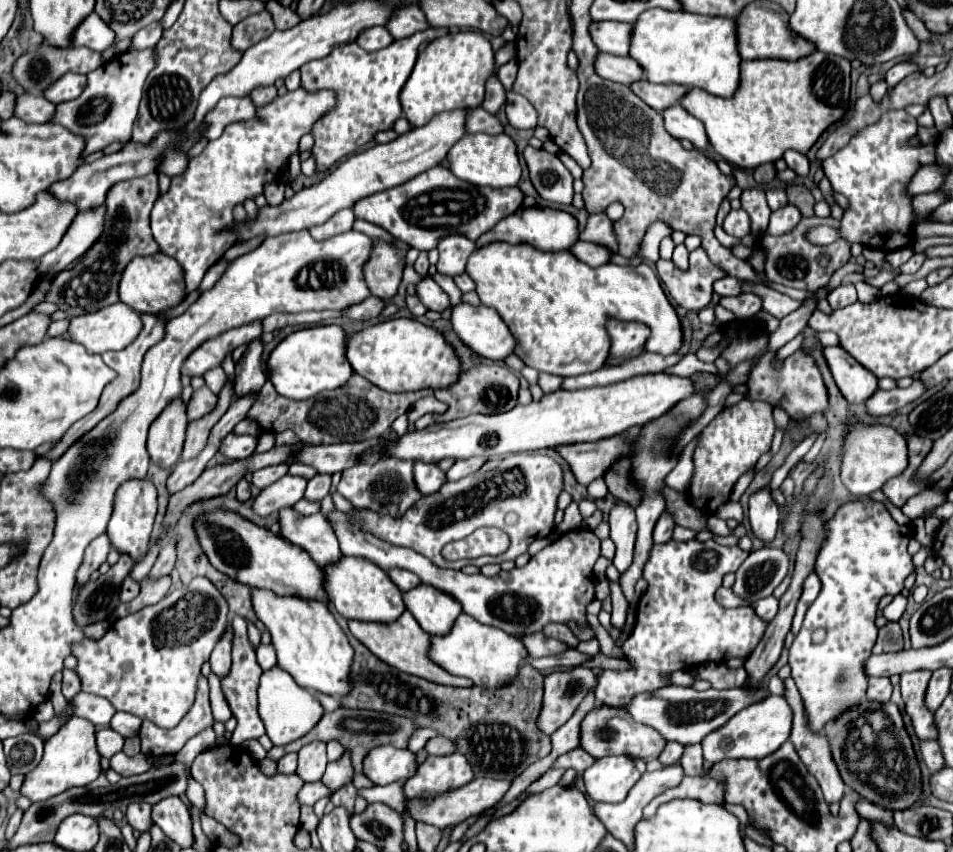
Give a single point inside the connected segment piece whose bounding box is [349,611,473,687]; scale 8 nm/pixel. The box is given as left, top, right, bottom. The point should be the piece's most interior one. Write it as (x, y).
(404, 645)

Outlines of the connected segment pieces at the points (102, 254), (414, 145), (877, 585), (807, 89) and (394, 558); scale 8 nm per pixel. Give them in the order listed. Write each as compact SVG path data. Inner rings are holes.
M157 175L133 177L127 181L115 183L113 189L107 193L107 201L105 201L109 217L107 217L103 237L87 251L85 259L75 269L63 271L53 279L47 301L59 305L59 309L67 311L69 317L93 313L107 305L117 303L119 279L125 265L131 261L131 257L159 253L159 245L155 243L151 235L151 227L149 227L149 213L157 199L157 193L159 193Z
M455 109L455 111L447 111L443 115L439 113L433 117L431 123L411 129L409 133L399 135L391 143L375 145L365 151L353 153L343 163L339 163L337 169L333 169L329 175L325 175L325 179L321 183L301 189L299 193L295 193L293 199L283 201L279 207L269 205L269 207L261 209L259 217L255 221L247 219L247 223L237 223L235 229L239 233L239 241L251 239L255 235L275 237L279 233L301 231L301 229L309 229L313 225L321 225L337 211L341 211L345 207L353 207L359 199L365 199L373 193L397 187L397 185L417 177L419 173L439 165L443 161L443 157L447 155L447 151L451 149L451 145L455 145L465 135L465 117L467 117L467 109L463 109L463 111Z
M869 499L849 501L835 511L835 515L827 521L825 527L825 539L821 543L813 569L821 581L821 591L807 609L803 627L789 649L789 665L793 669L791 677L795 679L795 685L801 693L811 729L817 733L823 731L823 725L827 721L833 721L841 711L857 705L865 697L867 675L863 671L863 661L871 655L871 649L877 639L877 603L883 595L901 593L905 577L913 571L911 555L907 553L907 543L913 537L913 529L911 525L897 525L883 503ZM819 629L823 631L823 641L813 639L813 633Z
M815 51L797 61L783 61L783 59L743 61L739 91L735 91L733 97L723 99L709 95L703 89L689 89L679 99L679 105L705 125L709 143L715 149L715 153L719 153L723 159L727 159L737 167L755 169L757 165L781 159L787 149L807 153L811 145L819 139L819 135L845 115L849 107L849 87L851 87L849 73L851 73L849 61L821 51Z
M331 511L327 515L329 525L333 525L339 549L343 555L351 557L365 557L379 565L381 569L389 571L393 567L413 571L421 583L433 585L435 589L455 597L463 611L483 625L491 625L503 629L509 635L523 635L541 631L547 623L563 623L563 621L577 621L585 625L585 607L595 599L595 577L593 565L599 559L599 537L591 529L575 529L563 533L555 543L539 551L525 567L515 567L513 571L501 571L495 577L465 575L463 571L453 569L437 569L427 557L421 557L413 549L387 545L387 541L379 541L371 537L371 533L363 533L355 529L355 525L347 525L347 517L339 511Z

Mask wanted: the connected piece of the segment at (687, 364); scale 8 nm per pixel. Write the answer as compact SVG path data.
M689 353L689 355L685 355L677 365L673 365L671 369L667 369L667 373L679 375L679 377L691 377L691 375L695 375L695 373L719 375L719 369L715 367L715 363L703 363L703 361L697 359L697 355Z

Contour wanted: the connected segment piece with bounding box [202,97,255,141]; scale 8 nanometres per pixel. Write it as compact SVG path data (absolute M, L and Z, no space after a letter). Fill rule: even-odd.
M225 97L223 101L219 101L219 105L215 105L215 109L211 109L211 113L207 113L202 138L207 141L217 139L223 133L225 125L233 121L249 121L253 117L255 105L251 97Z

